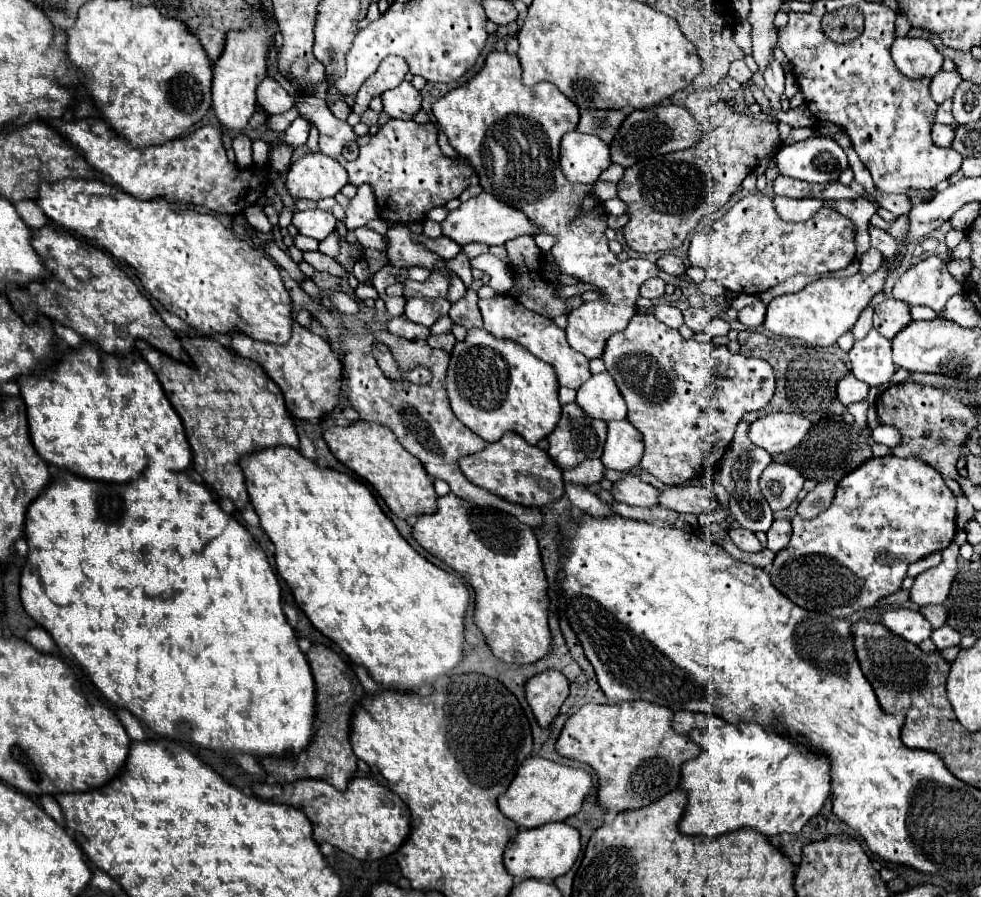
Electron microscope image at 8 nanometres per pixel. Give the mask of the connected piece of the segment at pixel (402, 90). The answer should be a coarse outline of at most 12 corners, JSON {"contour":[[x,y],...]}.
{"contour":[[402,81],[382,93],[384,113],[414,119],[420,91]]}

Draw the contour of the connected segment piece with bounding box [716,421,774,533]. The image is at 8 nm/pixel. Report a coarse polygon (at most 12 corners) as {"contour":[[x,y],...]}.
{"contour":[[738,423],[716,481],[740,527],[766,533],[774,519],[758,489],[772,461]]}

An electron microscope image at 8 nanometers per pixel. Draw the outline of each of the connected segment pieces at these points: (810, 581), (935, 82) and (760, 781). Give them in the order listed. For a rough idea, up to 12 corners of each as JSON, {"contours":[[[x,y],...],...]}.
{"contours":[[[872,457],[792,517],[772,585],[848,617],[956,535],[922,459]],[[938,71],[930,83],[930,95],[938,105],[954,95],[958,71]],[[760,725],[692,729],[684,835],[800,833],[828,761]]]}

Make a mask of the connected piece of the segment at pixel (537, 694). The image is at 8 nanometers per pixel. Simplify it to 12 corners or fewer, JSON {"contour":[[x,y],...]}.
{"contour":[[546,671],[526,683],[528,705],[542,729],[568,697],[568,681]]}

